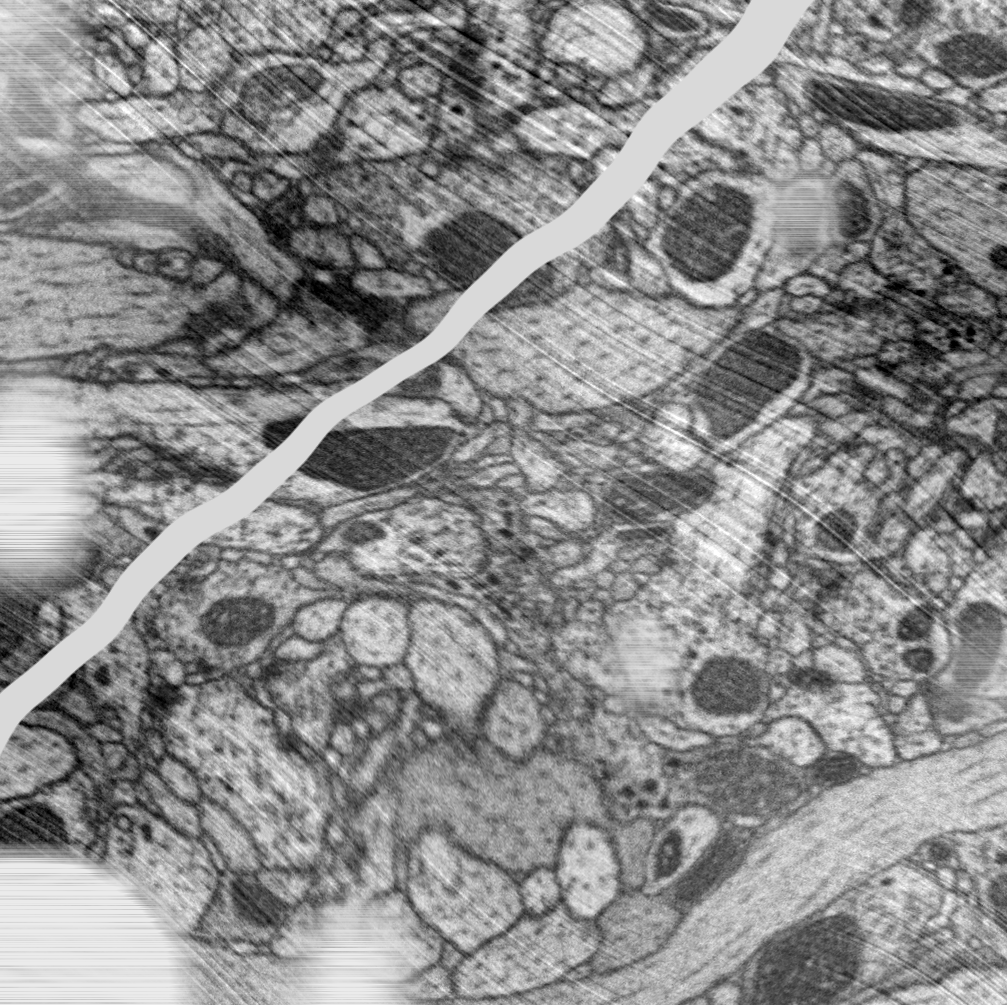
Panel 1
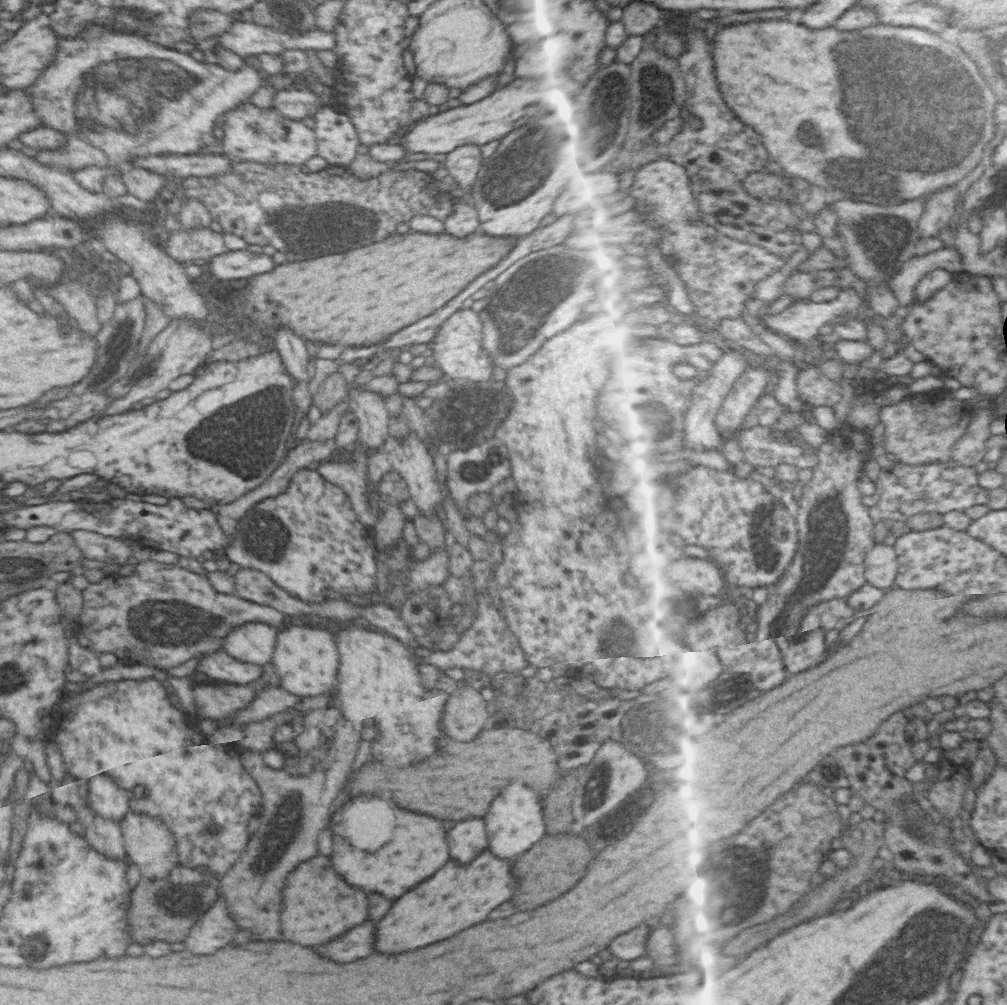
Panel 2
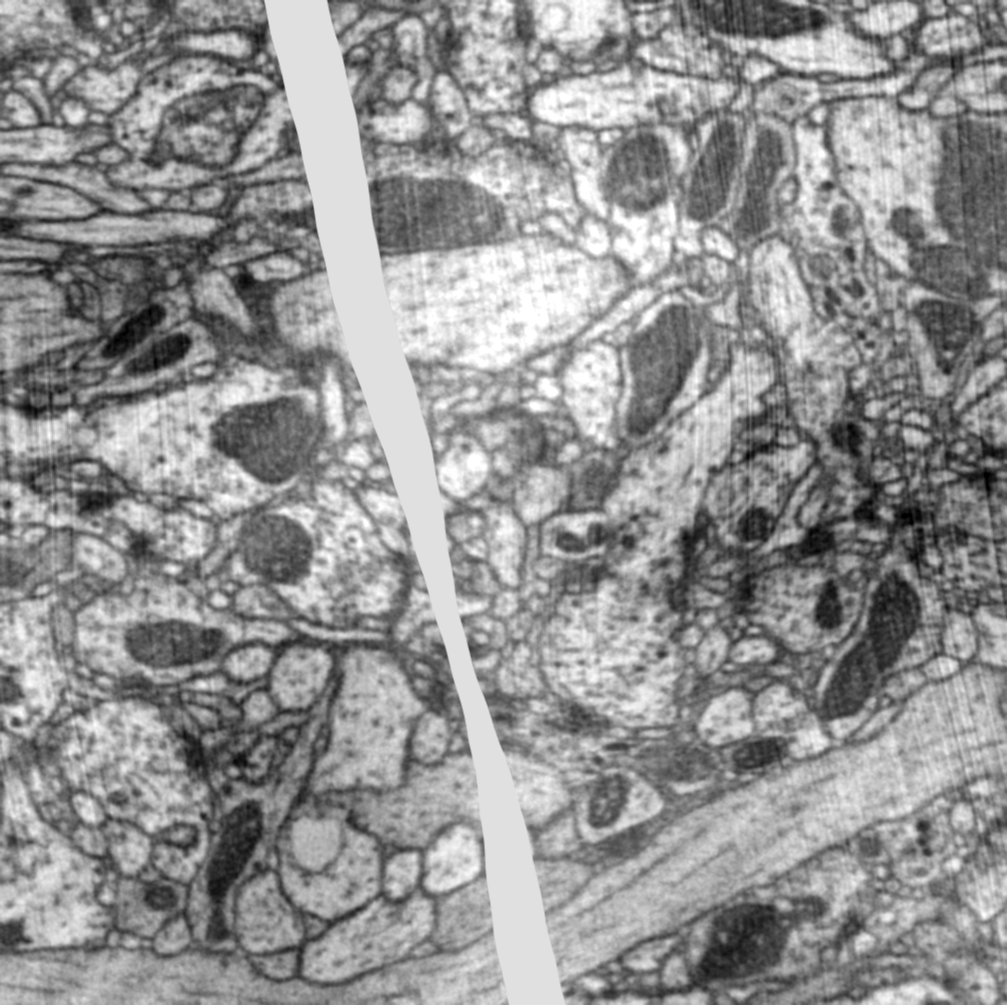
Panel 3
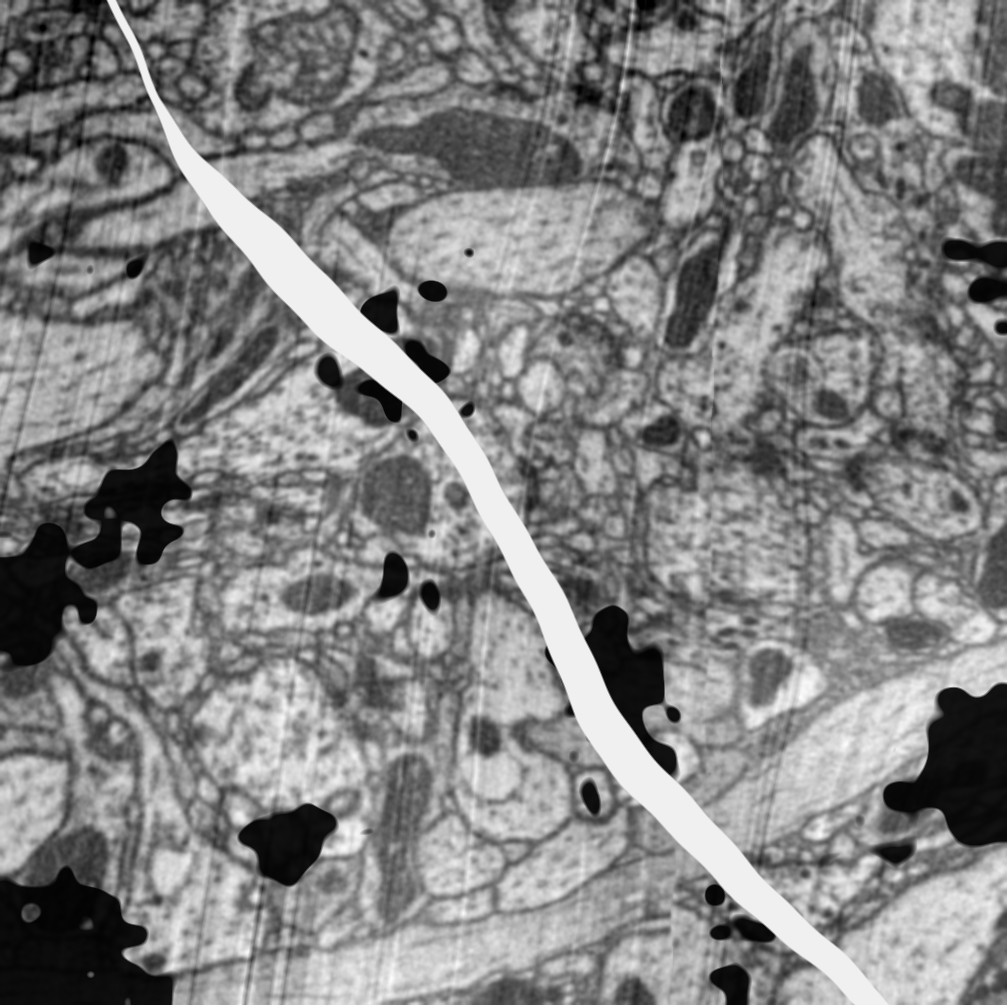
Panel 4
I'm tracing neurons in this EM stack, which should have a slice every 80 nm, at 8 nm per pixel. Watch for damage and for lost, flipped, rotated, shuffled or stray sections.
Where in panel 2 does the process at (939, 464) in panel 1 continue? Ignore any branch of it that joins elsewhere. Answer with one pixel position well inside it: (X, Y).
(747, 389)

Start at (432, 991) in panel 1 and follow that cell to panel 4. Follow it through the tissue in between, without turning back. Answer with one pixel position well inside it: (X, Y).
(471, 908)

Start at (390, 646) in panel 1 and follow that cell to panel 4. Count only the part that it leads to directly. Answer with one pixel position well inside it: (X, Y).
(432, 627)

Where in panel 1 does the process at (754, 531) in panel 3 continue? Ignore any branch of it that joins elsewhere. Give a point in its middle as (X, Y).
(835, 518)

